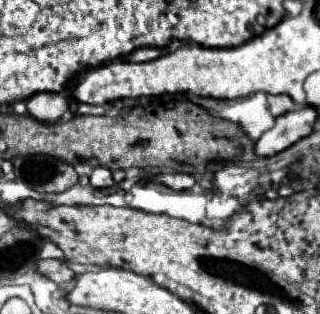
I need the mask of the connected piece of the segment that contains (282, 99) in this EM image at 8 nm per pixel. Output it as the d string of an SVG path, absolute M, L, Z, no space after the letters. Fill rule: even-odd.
M268 95L268 105L274 117L284 115L288 111L294 111L298 105L288 97L288 95Z

